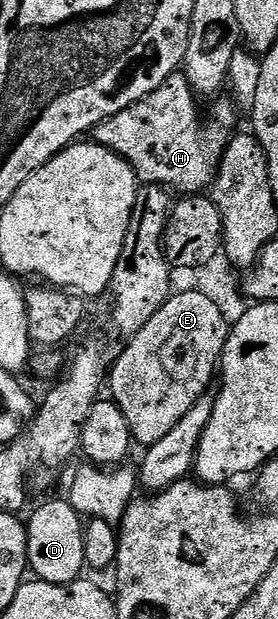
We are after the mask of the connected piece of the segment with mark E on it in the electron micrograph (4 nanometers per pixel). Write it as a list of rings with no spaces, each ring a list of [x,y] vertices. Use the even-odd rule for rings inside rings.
[[[197,291],[184,294],[172,293],[166,304],[155,313],[153,320],[137,332],[120,349],[119,358],[109,375],[109,394],[121,408],[125,420],[129,420],[131,437],[143,448],[148,448],[164,439],[185,416],[202,394],[208,393],[211,377],[216,377],[223,349],[227,343],[229,327],[221,311],[210,298]]]

